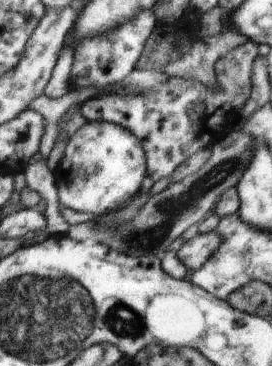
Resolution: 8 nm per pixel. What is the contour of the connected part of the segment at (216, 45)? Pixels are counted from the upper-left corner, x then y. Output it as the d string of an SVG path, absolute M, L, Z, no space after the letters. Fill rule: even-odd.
M224 29L214 36L207 36L191 44L182 58L167 62L161 73L202 82L211 90L218 89L214 65L235 47L247 42L243 34Z

